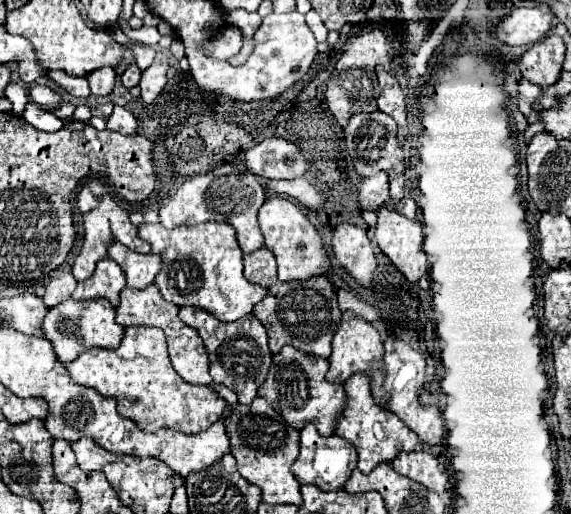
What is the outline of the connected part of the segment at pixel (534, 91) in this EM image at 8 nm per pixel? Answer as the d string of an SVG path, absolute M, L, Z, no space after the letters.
M521 79L521 83L519 83L519 111L525 117L529 117L529 113L533 111L533 105L541 99L541 93L543 91L537 85Z

